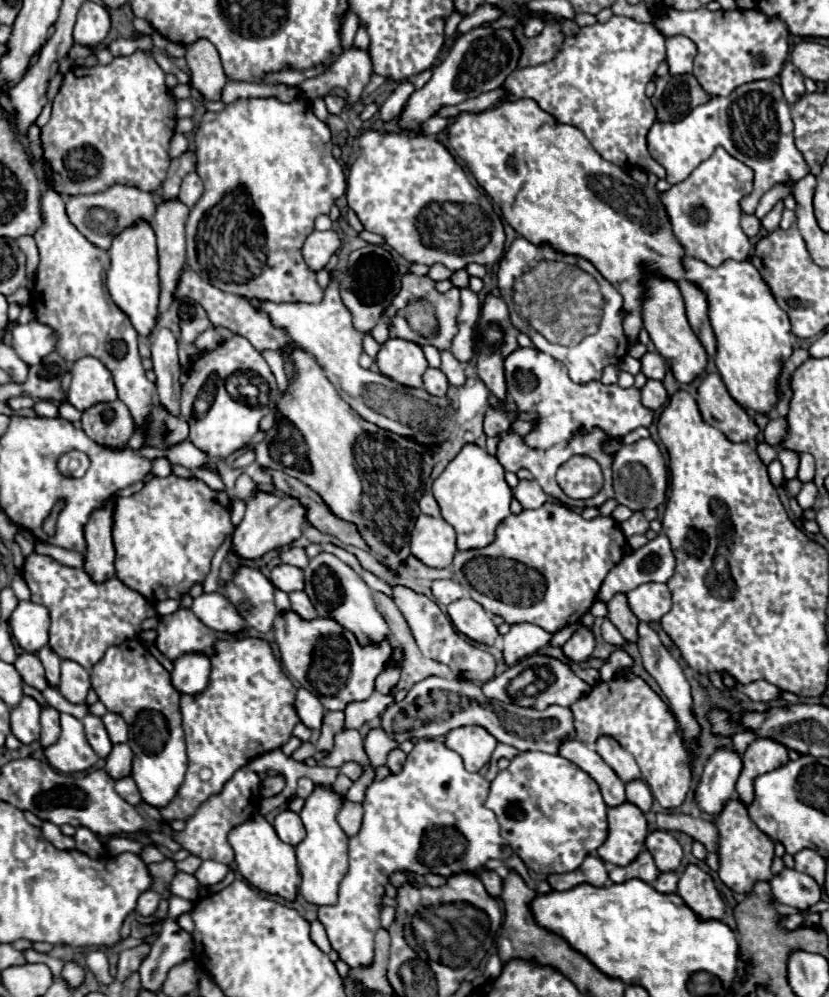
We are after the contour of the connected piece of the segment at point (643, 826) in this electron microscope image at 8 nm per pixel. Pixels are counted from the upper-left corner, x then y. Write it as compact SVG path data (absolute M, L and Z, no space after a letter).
M625 801L607 809L607 821L609 837L597 849L597 855L605 863L629 865L645 847L645 837L649 835L647 819L637 805Z

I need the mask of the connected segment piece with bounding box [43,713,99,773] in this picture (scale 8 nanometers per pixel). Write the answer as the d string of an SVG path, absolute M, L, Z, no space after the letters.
M61 713L61 735L59 739L43 749L51 767L61 773L87 771L97 763L97 755L85 739L83 723L73 715Z

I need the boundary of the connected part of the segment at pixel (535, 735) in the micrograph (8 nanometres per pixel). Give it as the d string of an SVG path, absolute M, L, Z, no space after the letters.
M429 677L419 681L417 685L411 687L411 691L407 693L407 697L401 703L393 703L387 707L387 711L381 715L381 729L385 729L385 733L389 733L389 737L393 737L393 741L397 741L399 745L405 739L435 739L435 737L443 737L447 735L451 729L463 727L463 725L481 725L485 727L499 743L507 743L519 751L543 751L543 753L557 753L559 745L567 739L567 737L575 737L573 731L573 715L569 707L559 707L559 705L551 705L545 711L537 711L537 709L525 709L519 705L509 705L509 703L501 703L501 701L489 701L483 693L481 687L477 687L471 681L459 681L459 679L443 679L443 677Z

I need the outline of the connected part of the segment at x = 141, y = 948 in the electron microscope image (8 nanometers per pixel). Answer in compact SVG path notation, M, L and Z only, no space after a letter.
M149 943L137 945L137 947L133 947L133 949L123 949L121 955L119 955L119 971L117 971L117 979L123 981L123 979L129 977L133 971L137 971L139 965L141 965L141 961L149 955L149 949L151 949Z

